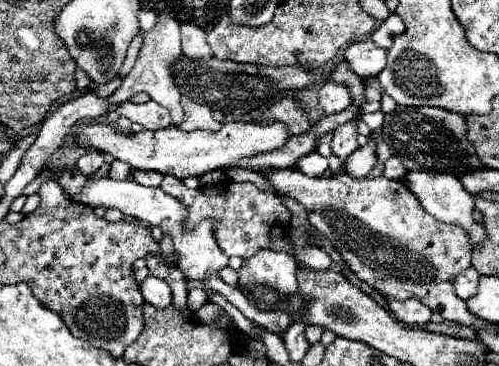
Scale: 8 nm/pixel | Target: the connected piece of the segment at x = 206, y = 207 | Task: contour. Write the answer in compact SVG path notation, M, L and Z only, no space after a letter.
M164 176L160 188L174 196L176 200L180 200L188 210L190 210L190 216L186 220L186 228L194 228L196 222L200 222L202 218L214 218L216 220L216 238L218 238L218 246L224 250L226 256L240 256L240 258L250 258L256 254L256 250L260 248L270 248L270 250L286 250L290 252L290 248L286 248L284 244L284 236L286 236L286 230L288 230L288 224L290 224L290 212L288 208L280 202L278 196L274 194L266 194L266 192L260 192L252 182L220 182L216 186L204 186L204 188L198 188L198 190L190 190L182 184L182 180L174 178L174 176Z

